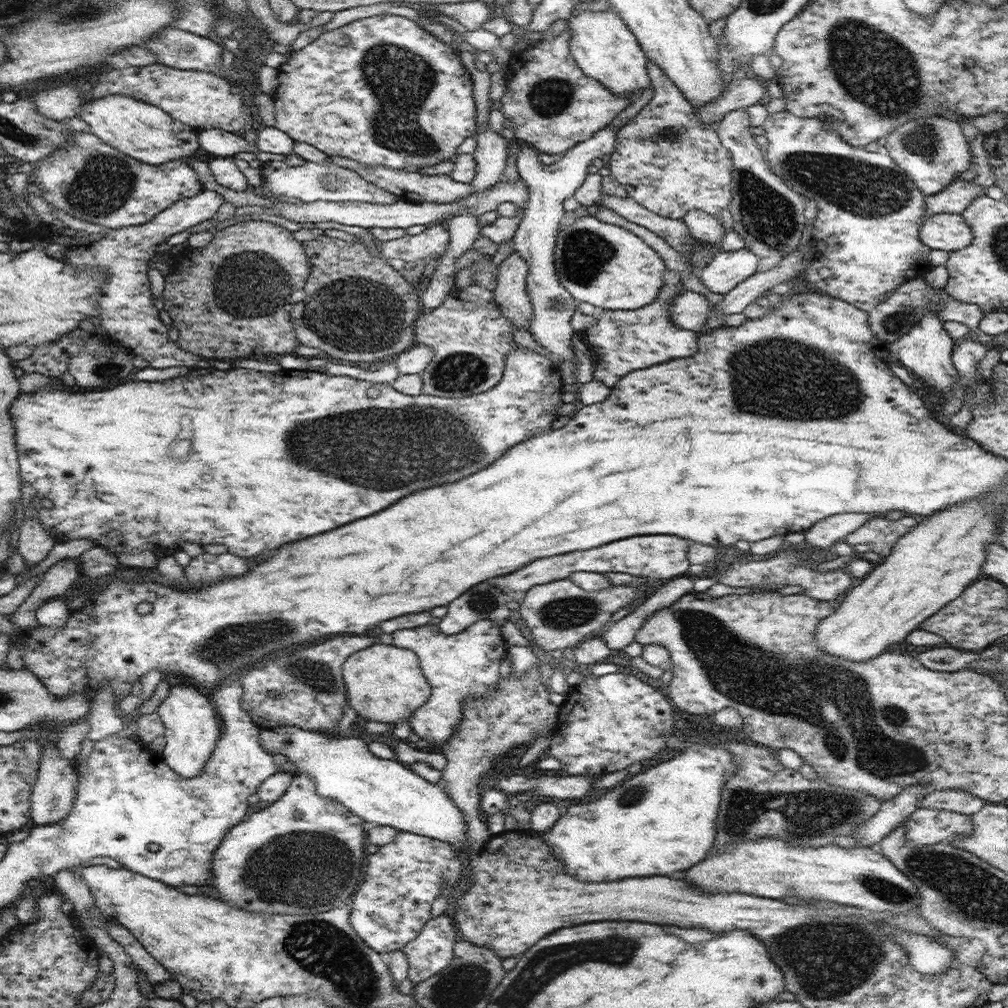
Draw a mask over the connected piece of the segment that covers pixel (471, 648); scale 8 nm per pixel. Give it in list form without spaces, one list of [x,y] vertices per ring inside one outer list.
[[[477,620],[458,634],[442,632],[437,624],[396,630],[394,646],[414,650],[420,658],[424,677],[432,686],[432,696],[410,718],[411,730],[429,744],[444,744],[453,737],[463,719],[463,700],[491,694],[501,681],[499,666],[507,658],[509,645],[500,631],[502,622]]]

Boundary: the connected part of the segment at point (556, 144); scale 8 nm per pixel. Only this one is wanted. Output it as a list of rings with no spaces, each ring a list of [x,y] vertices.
[[[562,31],[560,35],[552,38],[546,36],[522,52],[512,53],[507,67],[503,68],[506,78],[506,91],[501,98],[504,124],[514,124],[513,132],[516,141],[527,143],[538,152],[546,154],[565,153],[578,143],[592,138],[596,131],[609,125],[622,110],[632,103],[630,95],[615,95],[598,80],[586,76],[574,61],[574,57],[570,55],[569,42],[569,31]]]

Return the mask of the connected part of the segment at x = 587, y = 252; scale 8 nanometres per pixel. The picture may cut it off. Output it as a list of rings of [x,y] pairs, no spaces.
[[[588,215],[559,230],[555,242],[555,265],[562,286],[578,301],[589,302],[598,311],[636,310],[654,302],[664,286],[665,264],[662,257],[639,236],[623,227],[608,224]]]

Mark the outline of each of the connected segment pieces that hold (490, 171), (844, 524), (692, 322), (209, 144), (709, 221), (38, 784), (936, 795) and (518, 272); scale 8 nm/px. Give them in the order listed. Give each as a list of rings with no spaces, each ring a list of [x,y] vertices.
[[[486,123],[474,137],[477,139],[477,146],[473,153],[477,162],[477,173],[470,182],[473,186],[470,194],[477,194],[496,185],[502,179],[507,158],[506,138],[494,131],[489,123]]]
[[[867,512],[836,514],[836,516],[819,520],[803,533],[806,536],[806,542],[828,551],[832,544],[844,540],[846,536],[862,527],[862,524],[872,517],[873,515]]]
[[[686,288],[680,290],[676,298],[673,298],[669,308],[670,318],[675,325],[693,330],[698,334],[707,323],[709,312],[711,312],[711,306],[708,299]]]
[[[206,129],[199,131],[199,145],[216,157],[233,158],[238,152],[255,152],[254,140],[247,141],[238,133],[226,132],[222,129]]]
[[[700,209],[688,211],[681,219],[686,223],[690,234],[698,242],[710,243],[714,246],[721,244],[726,232],[720,223],[720,219],[716,219],[713,215]]]
[[[47,742],[46,752],[41,755],[39,771],[31,794],[31,818],[36,825],[50,824],[62,820],[72,808],[78,786],[76,759],[62,758],[56,742]]]
[[[939,790],[928,793],[919,802],[919,808],[931,808],[932,810],[951,810],[965,815],[976,814],[986,801],[970,794],[965,790]]]
[[[514,251],[498,266],[498,278],[493,297],[499,311],[513,322],[514,329],[523,326],[529,331],[531,302],[526,290],[526,261]]]

